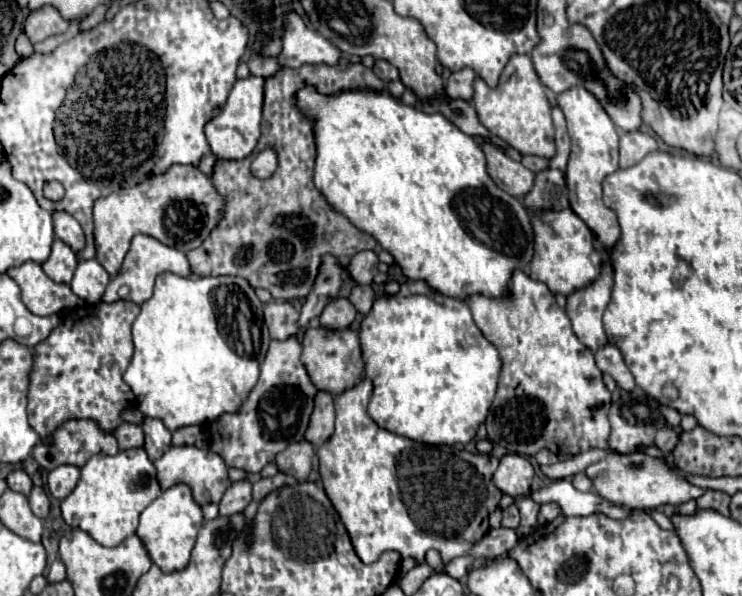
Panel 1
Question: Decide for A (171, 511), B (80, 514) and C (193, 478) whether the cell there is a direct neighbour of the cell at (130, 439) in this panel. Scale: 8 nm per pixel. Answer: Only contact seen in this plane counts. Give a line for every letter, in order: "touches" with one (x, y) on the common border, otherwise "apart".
A: apart
B: touches (130, 448)
C: apart

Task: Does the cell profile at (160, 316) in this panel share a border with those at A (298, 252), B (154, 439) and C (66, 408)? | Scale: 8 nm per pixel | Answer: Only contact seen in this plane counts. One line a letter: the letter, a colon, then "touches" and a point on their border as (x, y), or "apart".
A: touches (224, 275)
B: touches (161, 420)
C: touches (131, 357)

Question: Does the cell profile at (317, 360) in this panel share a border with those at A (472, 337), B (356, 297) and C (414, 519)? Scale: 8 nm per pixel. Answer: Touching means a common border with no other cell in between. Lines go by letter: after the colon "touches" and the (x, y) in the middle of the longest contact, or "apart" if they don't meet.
A: touches (361, 351)
B: apart
C: touches (349, 388)

